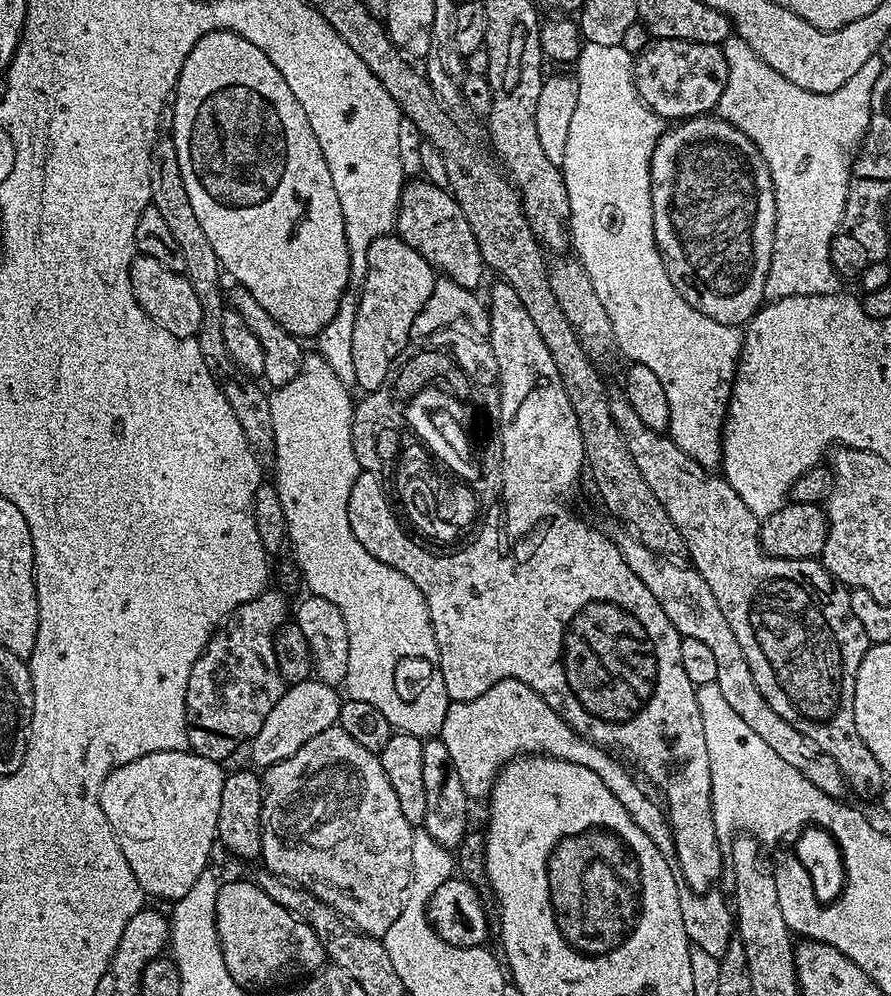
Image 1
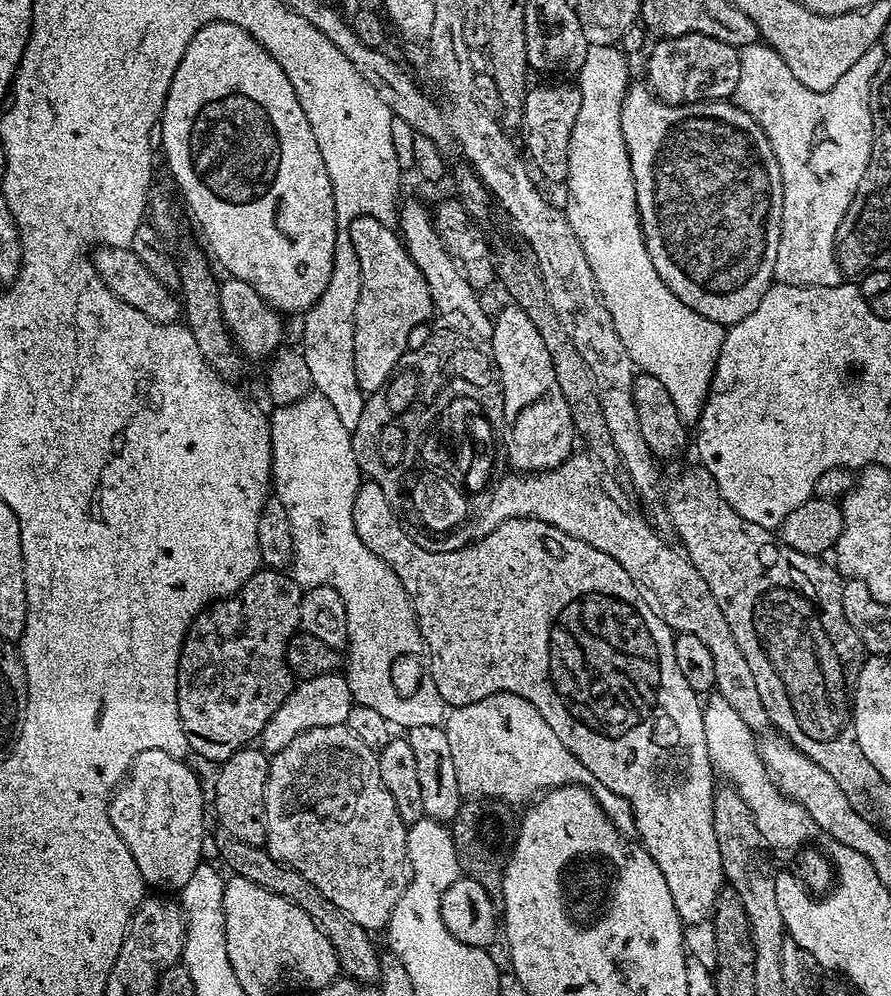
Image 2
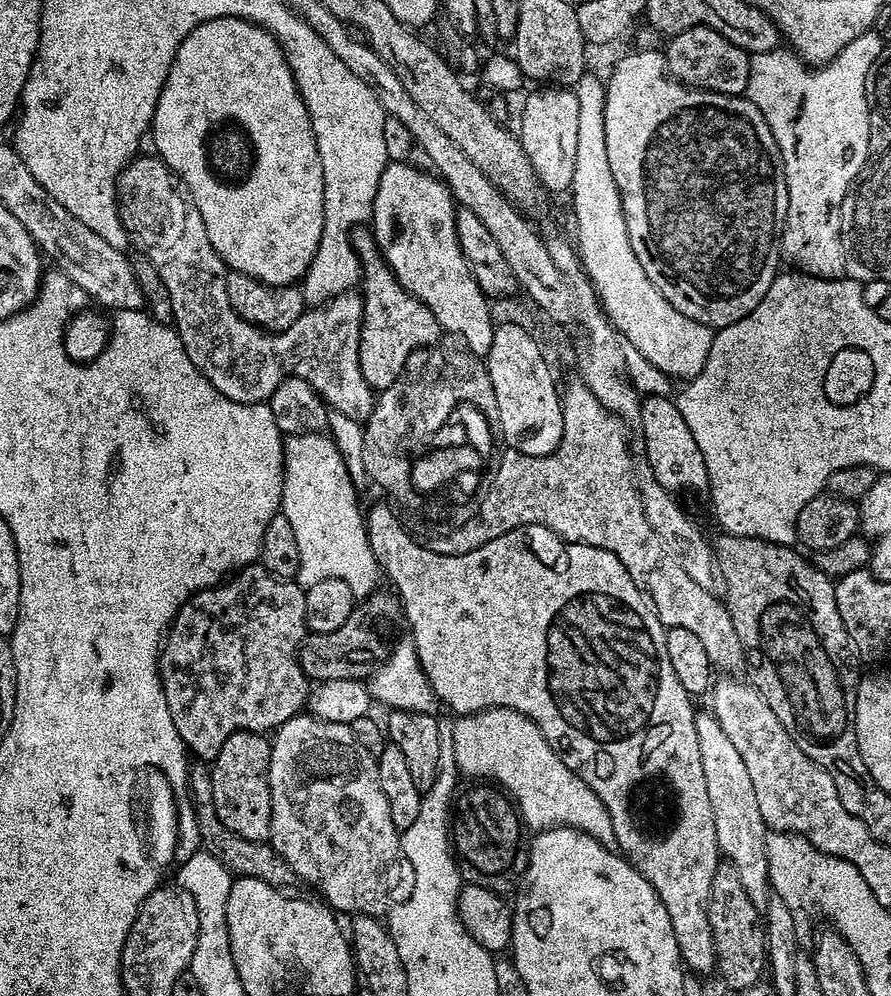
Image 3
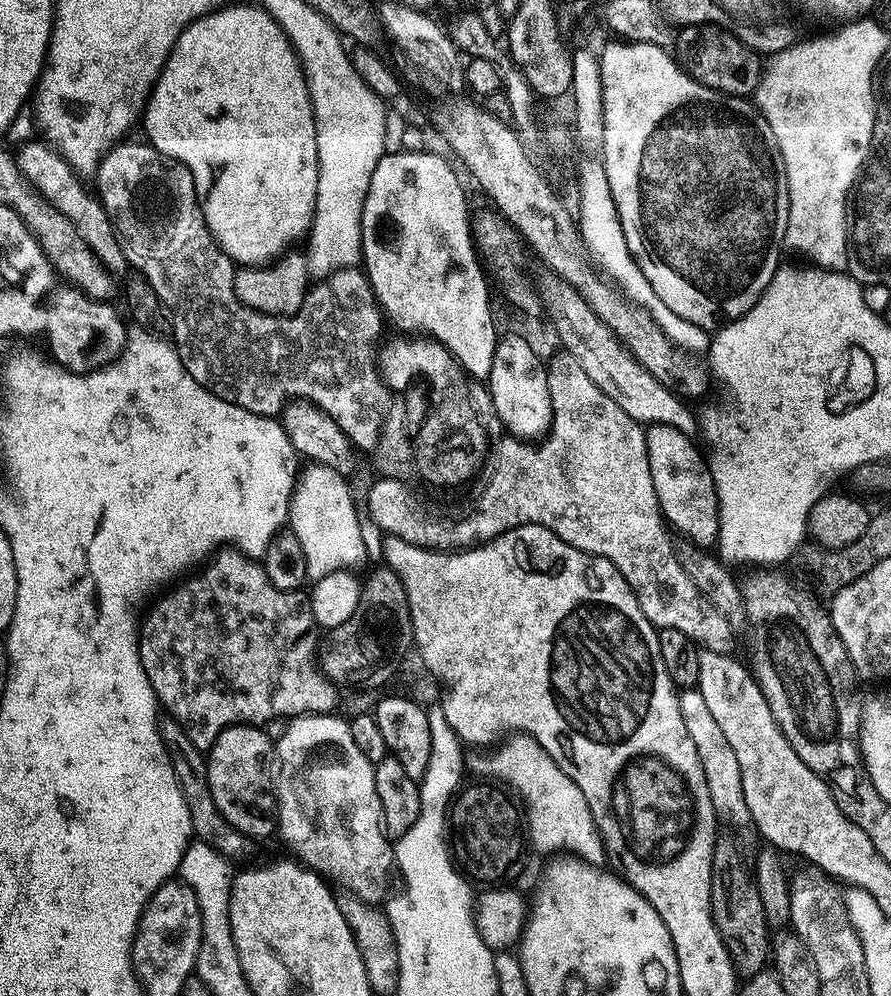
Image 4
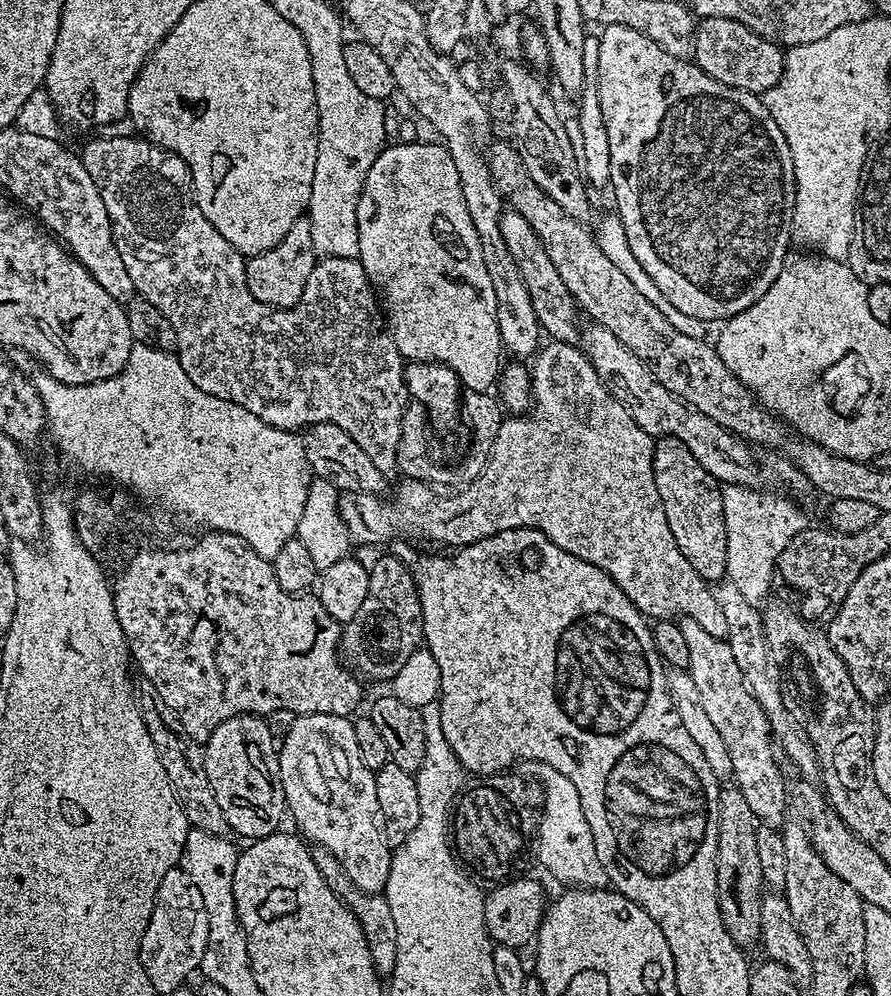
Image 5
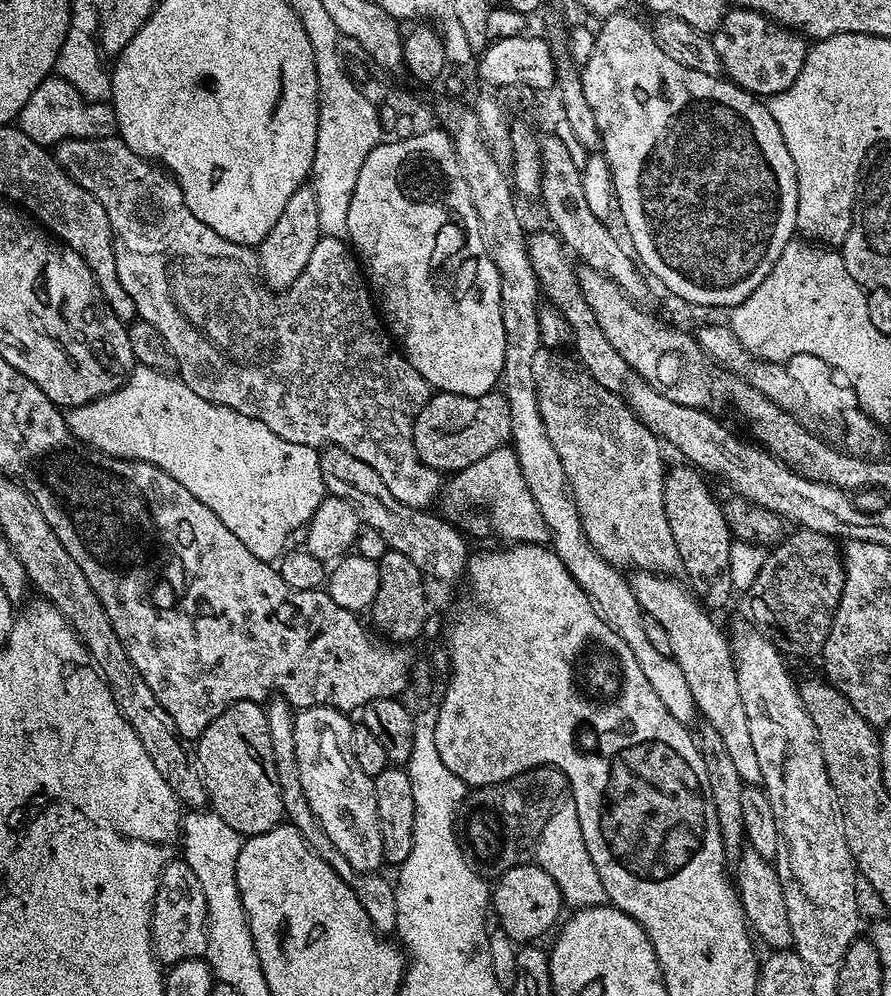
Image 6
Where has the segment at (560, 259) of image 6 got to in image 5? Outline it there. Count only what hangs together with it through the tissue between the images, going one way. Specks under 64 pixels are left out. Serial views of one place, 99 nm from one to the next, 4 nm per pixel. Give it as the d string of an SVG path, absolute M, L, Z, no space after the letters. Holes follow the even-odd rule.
M507 209L501 213L499 229L502 230L506 248L514 259L514 264L522 275L522 280L526 283L526 288L530 294L530 302L533 303L535 317L538 318L541 329L547 335L549 332L549 337L552 340L576 344L582 336L579 326L576 329L578 306L569 290L563 285L562 278L559 277L554 262L551 261L545 247L542 246L541 239L531 229L526 218L522 218L520 214L512 209Z

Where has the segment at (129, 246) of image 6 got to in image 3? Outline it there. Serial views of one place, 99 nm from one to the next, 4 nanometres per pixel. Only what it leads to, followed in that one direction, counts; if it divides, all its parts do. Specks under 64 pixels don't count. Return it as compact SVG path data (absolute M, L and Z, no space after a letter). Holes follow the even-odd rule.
M137 155L132 163L124 165L124 171L120 173L116 185L120 221L128 231L131 247L136 247L135 251L158 270L162 286L166 286L168 291L176 333L184 343L190 362L194 362L210 386L234 402L262 404L271 398L274 390L278 390L285 376L297 376L310 384L329 409L338 411L351 420L367 420L372 413L374 389L368 385L366 378L362 378L362 366L358 358L364 313L363 295L353 290L329 300L327 304L309 307L298 318L298 322L294 322L294 326L281 332L265 332L263 328L256 328L246 322L236 313L234 306L230 306L230 294L226 294L229 269L212 248L206 234L206 222L202 222L202 214L189 196L188 189L159 156L144 155Z

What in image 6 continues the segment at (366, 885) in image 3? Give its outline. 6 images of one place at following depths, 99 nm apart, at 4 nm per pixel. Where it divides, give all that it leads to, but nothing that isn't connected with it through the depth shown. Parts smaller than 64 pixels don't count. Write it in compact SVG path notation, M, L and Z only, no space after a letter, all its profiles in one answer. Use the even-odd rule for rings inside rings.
M305 708L295 713L294 754L298 762L298 778L314 810L314 818L326 830L330 842L342 850L342 855L354 870L381 871L384 864L382 834L378 826L378 810L374 802L373 777L362 774L362 766L354 762L350 750L353 721L337 708Z

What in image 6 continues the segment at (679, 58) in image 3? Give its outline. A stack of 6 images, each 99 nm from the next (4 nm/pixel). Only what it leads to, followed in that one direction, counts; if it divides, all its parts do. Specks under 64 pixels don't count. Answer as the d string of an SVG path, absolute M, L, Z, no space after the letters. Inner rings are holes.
M739 6L733 8L733 12L732 9L725 11L722 22L710 36L714 50L720 59L723 75L757 98L771 98L778 95L782 90L790 87L794 78L798 78L802 70L802 62L806 62L809 41L801 33L794 32L791 28L783 28L760 12Z

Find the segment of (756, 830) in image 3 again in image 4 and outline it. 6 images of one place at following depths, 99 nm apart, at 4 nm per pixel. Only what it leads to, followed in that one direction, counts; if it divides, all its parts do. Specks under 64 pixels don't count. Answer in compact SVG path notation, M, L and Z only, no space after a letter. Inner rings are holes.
M699 687L683 689L679 698L682 722L686 722L686 734L690 742L694 742L694 750L698 750L698 762L702 766L702 774L706 774L706 787L710 789L710 802L716 811L717 821L724 823L725 820L732 828L749 827L752 819L750 810L746 810L746 794L742 794L742 770L738 770L738 758L730 742L726 742L726 734L722 734L714 714L710 714Z

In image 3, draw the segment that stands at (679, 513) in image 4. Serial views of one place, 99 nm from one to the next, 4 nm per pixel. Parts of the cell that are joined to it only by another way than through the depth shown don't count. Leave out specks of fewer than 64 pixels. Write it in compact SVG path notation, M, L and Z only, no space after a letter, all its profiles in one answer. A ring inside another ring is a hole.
M645 395L641 399L638 435L644 439L642 456L648 459L647 471L667 492L679 494L687 488L708 488L709 473L702 450L698 450L698 442L694 442L694 434L690 434L690 426L686 426L686 418L682 418L682 410L678 410L671 395Z

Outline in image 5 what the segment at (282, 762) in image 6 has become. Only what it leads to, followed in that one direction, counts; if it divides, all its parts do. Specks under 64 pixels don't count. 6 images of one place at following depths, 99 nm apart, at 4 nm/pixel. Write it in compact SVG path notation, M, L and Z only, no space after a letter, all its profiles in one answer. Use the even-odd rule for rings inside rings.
M317 844L311 845L310 851L318 870L322 874L322 882L334 890L334 894L348 907L350 914L358 918L358 926L362 926L362 934L366 937L366 946L370 949L370 962L374 962L374 970L381 978L391 977L394 966L398 962L398 929L394 926L394 913L390 910L390 902L379 892L367 892L362 886L354 886L350 874L342 866L330 850Z

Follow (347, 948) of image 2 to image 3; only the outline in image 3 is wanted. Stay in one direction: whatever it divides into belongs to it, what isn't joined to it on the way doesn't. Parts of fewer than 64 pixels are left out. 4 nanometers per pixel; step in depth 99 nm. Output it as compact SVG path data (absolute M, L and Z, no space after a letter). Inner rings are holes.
M196 762L189 767L187 791L190 793L192 802L191 813L198 822L200 848L214 854L214 858L218 858L218 862L222 862L222 866L226 866L226 870L231 872L233 877L258 878L278 889L283 889L284 884L297 883L298 877L295 870L280 856L276 855L276 849L272 847L271 843L247 840L238 834L234 834L226 826L222 826L222 818L218 818L218 814L214 810L212 769L207 763Z

